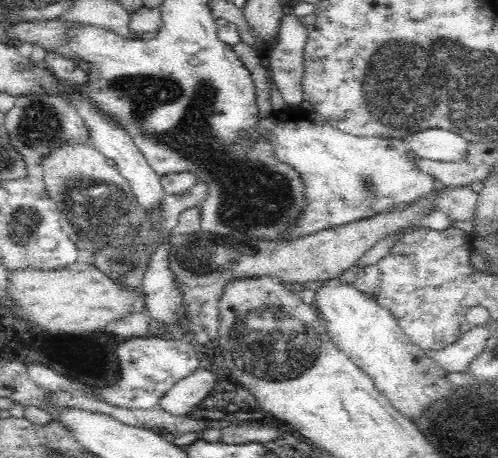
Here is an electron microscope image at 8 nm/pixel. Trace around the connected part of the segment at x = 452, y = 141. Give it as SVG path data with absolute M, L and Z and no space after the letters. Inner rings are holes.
M428 128L403 139L418 158L440 162L458 162L464 158L468 140L459 133Z

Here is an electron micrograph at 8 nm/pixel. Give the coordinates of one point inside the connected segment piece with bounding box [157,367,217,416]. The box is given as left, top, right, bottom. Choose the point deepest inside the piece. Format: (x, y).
(187, 393)

